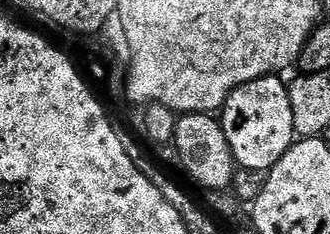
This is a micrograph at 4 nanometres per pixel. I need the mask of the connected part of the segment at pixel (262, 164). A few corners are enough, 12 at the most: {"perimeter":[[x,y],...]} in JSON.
{"perimeter":[[278,75],[231,92],[221,121],[240,169],[270,172],[297,137]]}

